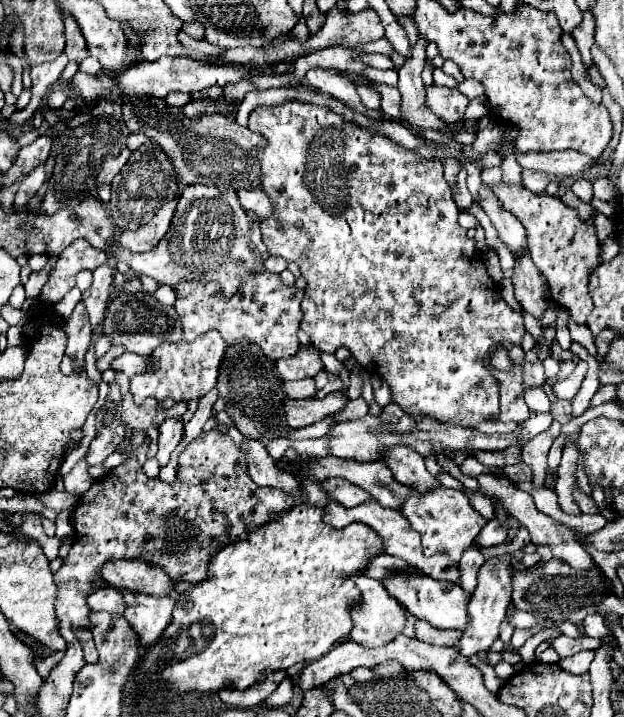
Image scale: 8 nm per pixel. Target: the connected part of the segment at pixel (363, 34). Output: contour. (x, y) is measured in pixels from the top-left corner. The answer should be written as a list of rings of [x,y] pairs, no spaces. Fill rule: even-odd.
[[[331,10],[325,26],[311,34],[305,42],[307,52],[321,50],[327,46],[353,46],[359,42],[373,42],[385,36],[385,28],[375,10],[361,10],[357,14],[341,14],[339,10]]]

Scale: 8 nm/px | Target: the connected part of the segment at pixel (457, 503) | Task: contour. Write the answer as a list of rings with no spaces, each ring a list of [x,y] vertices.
[[[443,486],[429,492],[419,492],[417,488],[411,488],[411,494],[405,498],[399,510],[409,520],[411,528],[421,534],[423,552],[427,556],[443,552],[451,558],[455,566],[459,564],[461,554],[471,546],[471,542],[487,524],[487,520],[479,512],[475,512],[467,494],[459,494],[459,490],[449,490]]]

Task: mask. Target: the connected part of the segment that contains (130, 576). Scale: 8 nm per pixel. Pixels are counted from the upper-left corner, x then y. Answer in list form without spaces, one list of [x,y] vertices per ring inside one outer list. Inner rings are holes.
[[[115,560],[103,564],[101,574],[117,588],[143,590],[153,596],[167,596],[167,592],[173,590],[173,582],[161,572],[161,568],[147,568],[147,562],[141,560]]]

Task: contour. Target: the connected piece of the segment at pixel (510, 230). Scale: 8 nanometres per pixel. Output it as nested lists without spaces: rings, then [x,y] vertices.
[[[481,184],[479,188],[479,194],[477,194],[477,204],[483,208],[483,212],[491,218],[493,226],[497,228],[501,240],[509,246],[509,250],[515,254],[515,252],[521,252],[525,246],[527,246],[527,240],[525,240],[525,228],[523,224],[511,214],[507,212],[499,200],[495,198],[495,194],[491,192],[491,188],[487,184]]]

